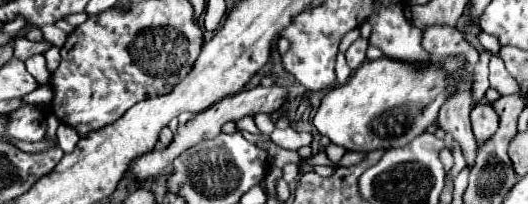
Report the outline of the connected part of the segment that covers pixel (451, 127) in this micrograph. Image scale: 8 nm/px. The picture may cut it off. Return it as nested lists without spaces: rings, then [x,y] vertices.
[[[459,85],[459,89],[451,95],[451,99],[447,99],[447,103],[441,107],[439,119],[433,125],[433,129],[441,129],[443,133],[449,133],[459,143],[469,169],[475,165],[475,151],[477,151],[477,141],[473,137],[469,123],[471,109],[473,109],[471,87]]]

